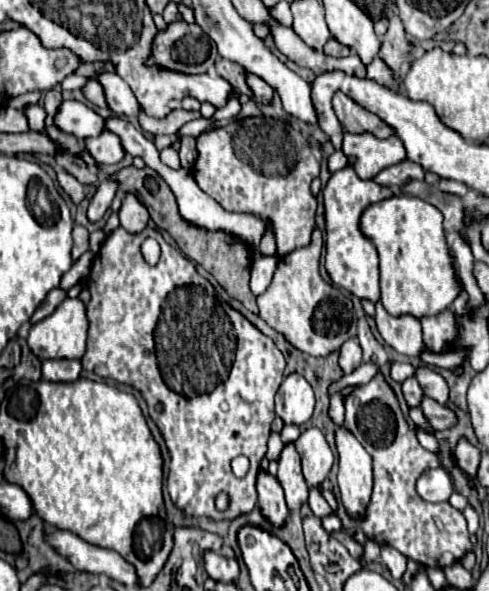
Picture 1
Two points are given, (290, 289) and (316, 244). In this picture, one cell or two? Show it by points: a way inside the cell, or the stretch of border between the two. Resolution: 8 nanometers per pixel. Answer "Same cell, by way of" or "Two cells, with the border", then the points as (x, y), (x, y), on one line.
Same cell, by way of (299, 266)

